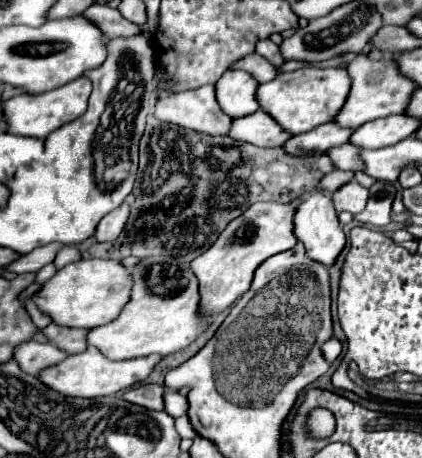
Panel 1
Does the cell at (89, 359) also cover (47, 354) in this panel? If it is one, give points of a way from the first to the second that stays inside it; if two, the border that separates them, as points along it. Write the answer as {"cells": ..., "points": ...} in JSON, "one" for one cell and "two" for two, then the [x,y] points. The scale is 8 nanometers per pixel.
{"cells":"two","points":[[38,377],[43,369],[60,363],[68,355]]}

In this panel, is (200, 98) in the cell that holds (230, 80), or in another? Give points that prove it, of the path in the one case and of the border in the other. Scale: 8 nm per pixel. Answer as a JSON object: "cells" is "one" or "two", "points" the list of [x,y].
{"cells":"two","points":[[214,85],[216,102],[219,104],[221,111],[223,111],[224,114],[229,115],[229,117],[232,120]]}

